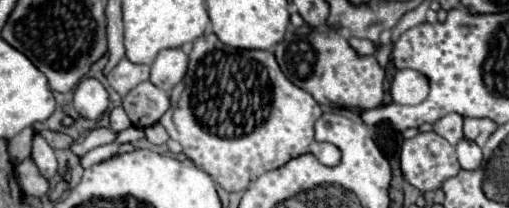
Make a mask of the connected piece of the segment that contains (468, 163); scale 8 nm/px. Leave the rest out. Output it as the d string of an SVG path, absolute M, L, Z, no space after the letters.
M461 139L455 149L457 149L457 157L459 157L459 163L461 163L463 169L473 171L473 169L477 169L481 165L481 161L483 161L481 147L477 147L473 141Z

